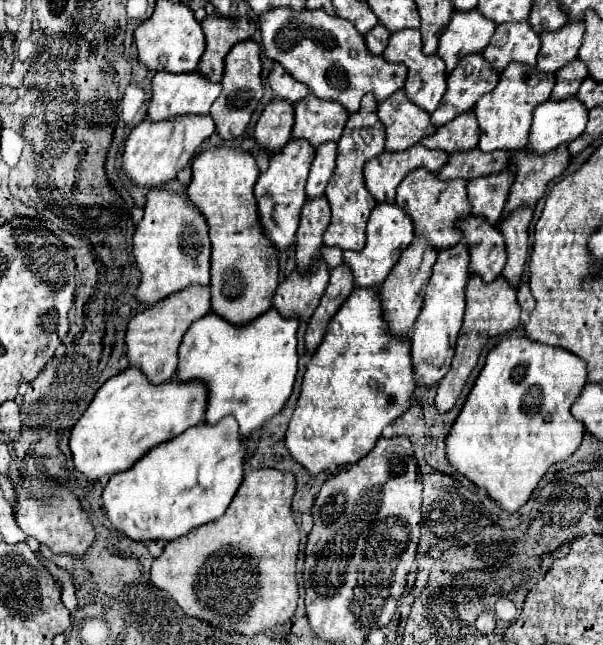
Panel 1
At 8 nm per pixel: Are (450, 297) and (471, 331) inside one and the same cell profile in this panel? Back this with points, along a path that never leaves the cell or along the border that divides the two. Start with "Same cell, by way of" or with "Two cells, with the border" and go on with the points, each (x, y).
Two cells, with the border (436, 388), (440, 380), (448, 373), (455, 354), (465, 314), (466, 286), (472, 274)

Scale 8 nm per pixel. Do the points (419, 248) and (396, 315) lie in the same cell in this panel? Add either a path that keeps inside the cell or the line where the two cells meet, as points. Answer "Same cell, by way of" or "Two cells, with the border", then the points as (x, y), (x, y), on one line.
Same cell, by way of (404, 276), (404, 314)

